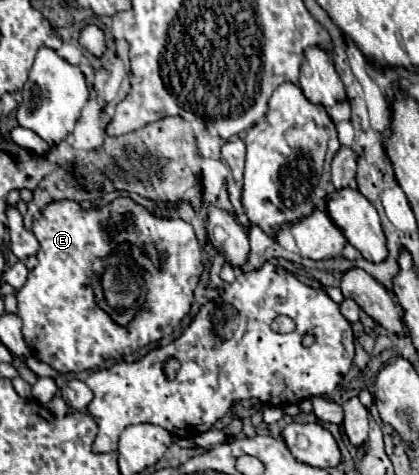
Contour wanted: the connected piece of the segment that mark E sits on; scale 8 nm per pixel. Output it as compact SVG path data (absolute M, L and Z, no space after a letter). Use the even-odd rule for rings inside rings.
M116 198L110 204L92 210L84 210L74 200L60 200L60 202L54 200L44 206L38 218L34 218L32 234L40 242L40 252L36 254L38 264L30 272L24 288L18 292L18 314L22 318L24 340L32 350L32 354L40 362L46 362L52 368L56 368L58 372L76 374L82 370L98 368L106 360L130 356L136 350L152 342L158 342L164 336L170 336L188 316L194 300L194 290L204 272L204 264L202 264L202 246L198 244L192 226L182 218L168 220L154 216L144 206L136 204L132 198ZM120 244L130 246L130 258L136 262L146 284L146 298L140 310L128 322L128 326L120 326L116 320L112 320L108 312L104 312L94 302L94 288L92 288L94 260L112 256Z

